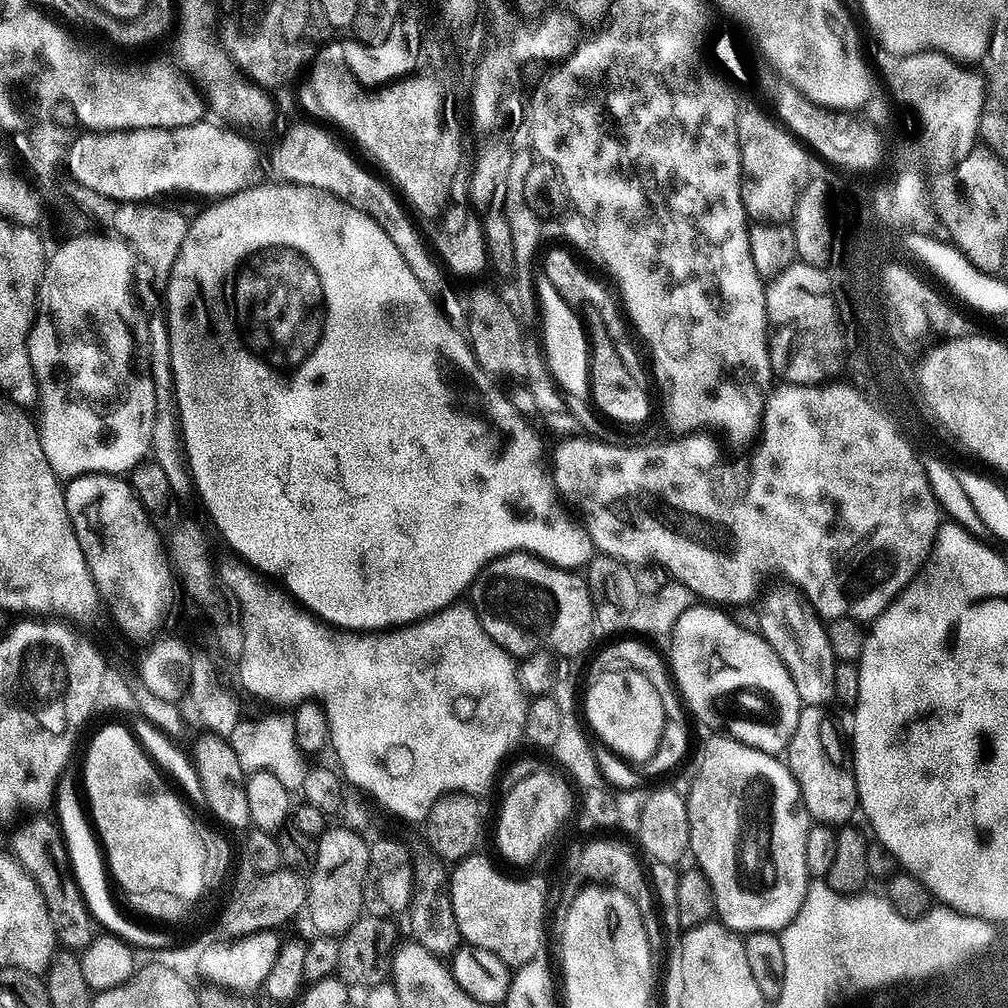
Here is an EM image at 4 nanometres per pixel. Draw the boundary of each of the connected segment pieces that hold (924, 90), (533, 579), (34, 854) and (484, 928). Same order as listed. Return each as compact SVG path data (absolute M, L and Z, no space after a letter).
M881 51L879 55L874 64L878 72L880 67L880 72L888 83L887 91L891 99L901 100L920 119L918 130L924 133L927 148L933 155L929 161L931 167L936 170L955 168L956 164L966 158L966 154L970 154L974 148L973 132L976 129L976 121L984 110L985 77L975 76L968 69L971 67L953 60L943 52L919 52L909 56L896 56L893 52Z
M511 552L492 560L470 589L478 618L513 658L547 652L553 657L580 656L592 644L594 617L588 581L575 571L547 564L529 552Z
M28 818L28 821L12 836L11 855L34 878L46 902L50 922L56 931L56 939L65 949L82 950L94 935L94 921L79 892L78 882L72 876L70 858L67 856L63 834L51 819Z
M466 857L451 869L448 877L446 891L454 910L454 922L458 922L461 941L490 950L490 954L498 954L498 958L509 966L537 959L541 955L540 947L546 942L546 936L540 930L539 893L527 885L504 880L488 866L484 857Z

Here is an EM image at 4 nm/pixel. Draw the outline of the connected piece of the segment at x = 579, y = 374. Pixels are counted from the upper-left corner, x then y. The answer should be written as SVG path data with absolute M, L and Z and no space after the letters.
M543 270L533 275L533 291L536 293L539 305L540 317L540 341L543 357L547 369L558 390L574 404L588 404L591 399L591 384L589 382L588 369L590 367L590 345L588 343L585 323L581 315L569 305L554 287Z

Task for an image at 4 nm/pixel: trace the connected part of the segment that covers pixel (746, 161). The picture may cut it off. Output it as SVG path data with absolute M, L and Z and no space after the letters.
M741 107L736 117L742 173L740 193L744 211L753 221L780 226L791 221L792 215L796 212L796 199L810 180L808 175L810 152L781 125L779 120L765 112L760 108Z

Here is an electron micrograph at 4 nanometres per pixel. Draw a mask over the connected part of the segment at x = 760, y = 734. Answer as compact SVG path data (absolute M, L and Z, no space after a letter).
M696 602L690 610L686 610L686 614L682 614L682 618L678 618L670 639L672 645L666 651L666 660L685 705L696 704L696 700L700 700L700 704L708 708L708 700L712 700L716 692L724 692L724 688L736 688L736 684L760 684L760 688L768 688L768 692L776 696L776 704L780 704L780 724L776 724L776 728L736 724L736 735L732 739L771 756L787 753L790 738L794 738L794 730L798 730L802 703L789 670L782 666L782 658L774 654L760 632L742 630L727 611Z

